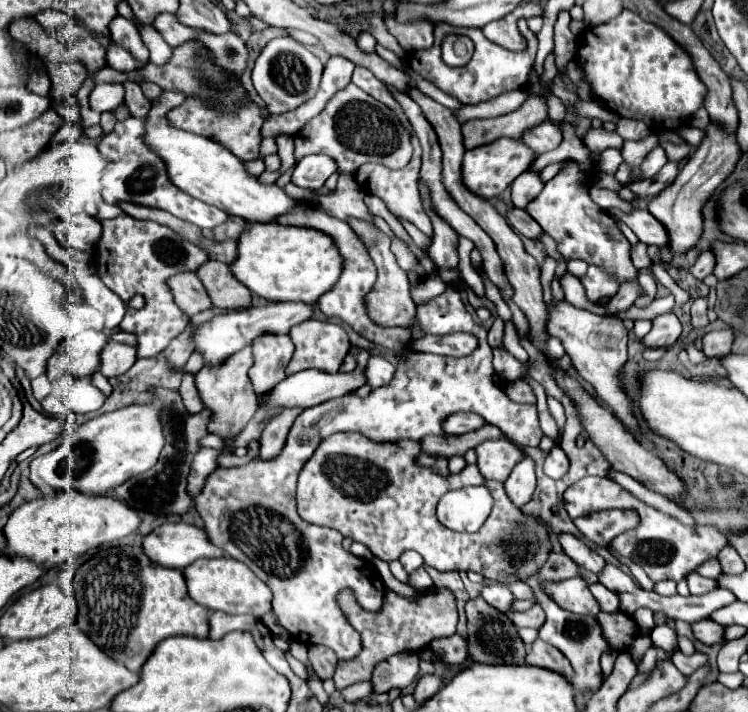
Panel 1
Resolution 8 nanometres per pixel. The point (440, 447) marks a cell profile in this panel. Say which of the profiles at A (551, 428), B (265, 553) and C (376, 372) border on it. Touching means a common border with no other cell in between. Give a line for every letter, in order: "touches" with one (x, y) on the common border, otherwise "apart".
A: apart
B: touches (497, 428)
C: apart

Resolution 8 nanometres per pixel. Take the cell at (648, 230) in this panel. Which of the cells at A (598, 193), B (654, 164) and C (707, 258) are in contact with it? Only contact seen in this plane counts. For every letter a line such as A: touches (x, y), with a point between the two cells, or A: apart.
A: touches (620, 209)
B: apart
C: apart

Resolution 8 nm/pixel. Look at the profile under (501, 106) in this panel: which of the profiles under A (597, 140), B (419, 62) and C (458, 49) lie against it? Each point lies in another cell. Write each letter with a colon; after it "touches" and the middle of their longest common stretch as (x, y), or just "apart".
A: apart
B: touches (494, 97)
C: apart

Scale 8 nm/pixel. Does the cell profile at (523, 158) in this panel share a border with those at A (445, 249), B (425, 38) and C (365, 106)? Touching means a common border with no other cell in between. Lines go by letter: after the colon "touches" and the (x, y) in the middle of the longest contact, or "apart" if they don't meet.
A: apart
B: apart
C: apart

